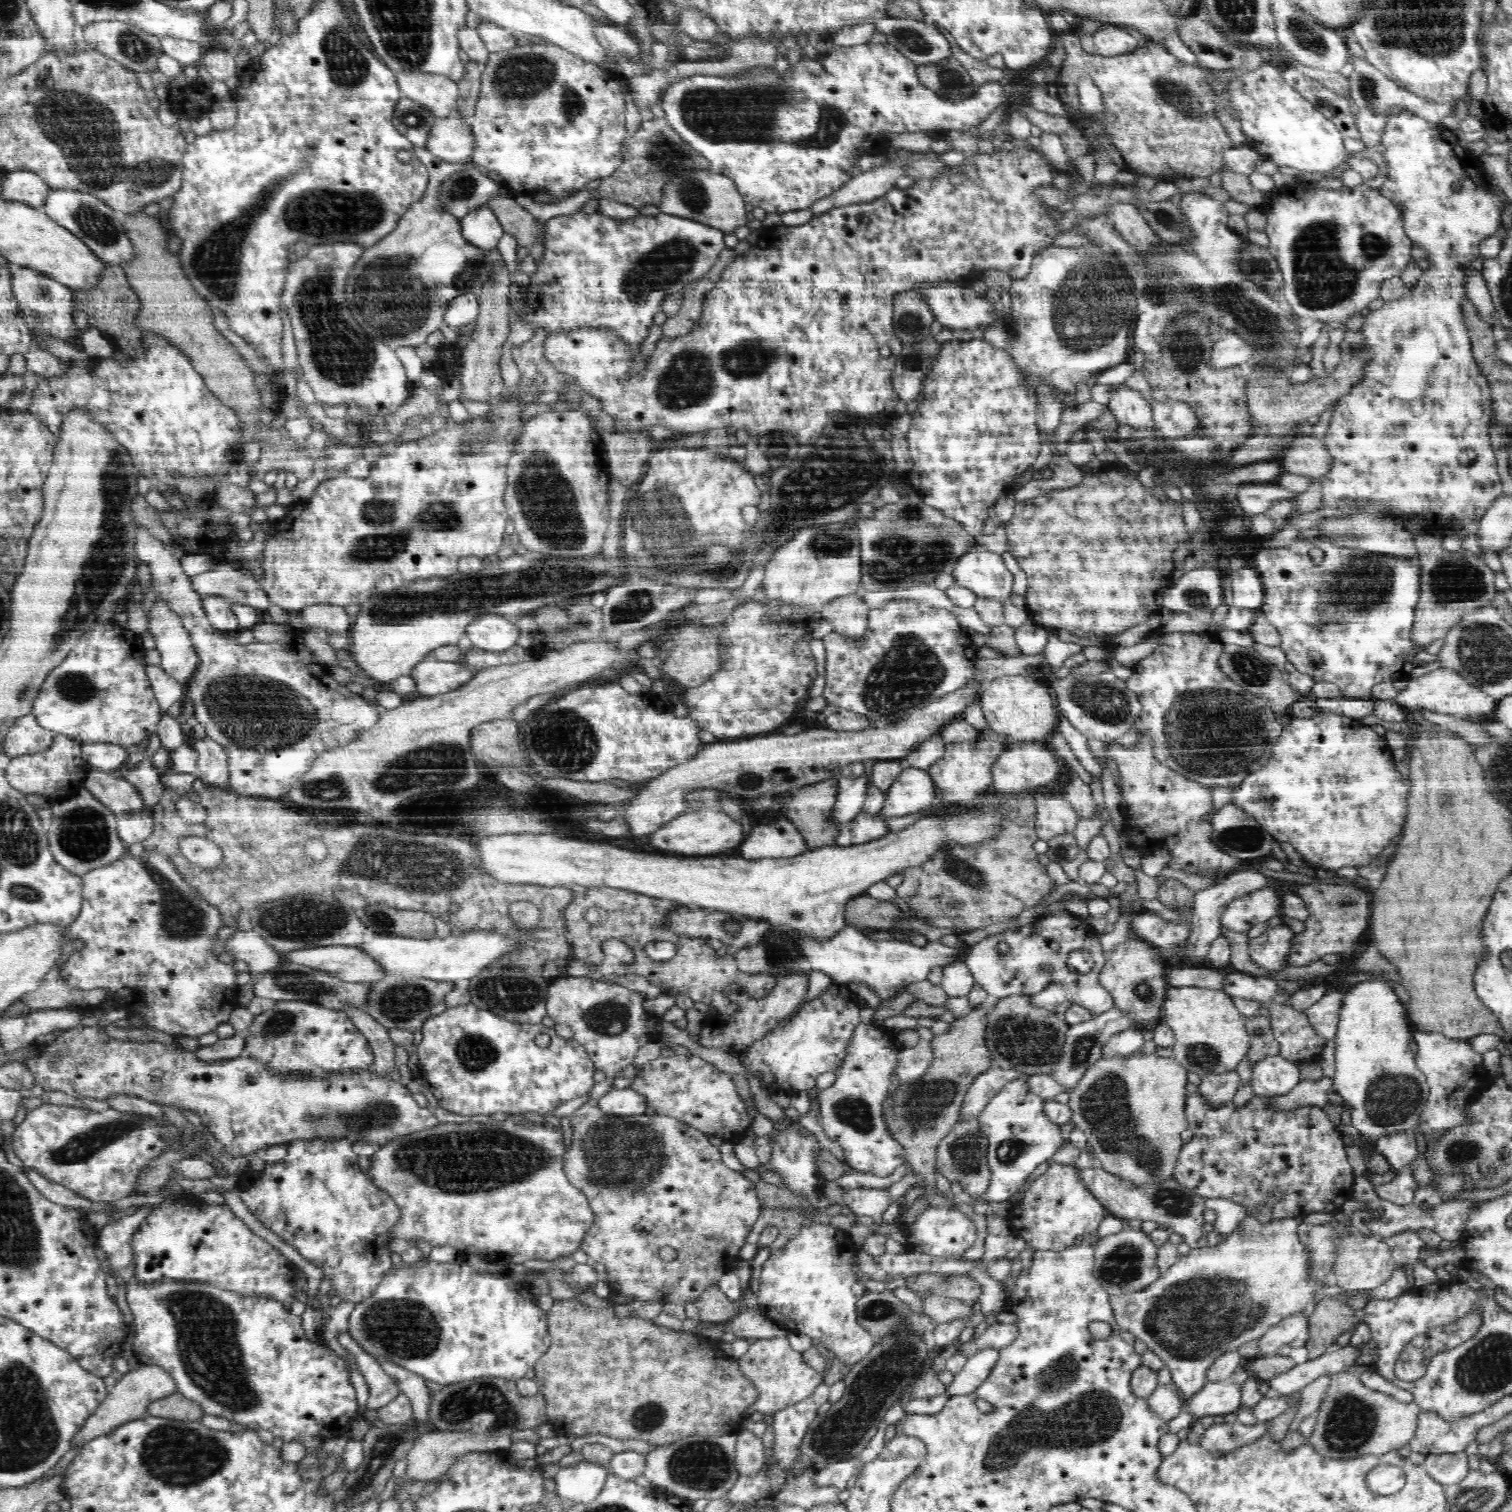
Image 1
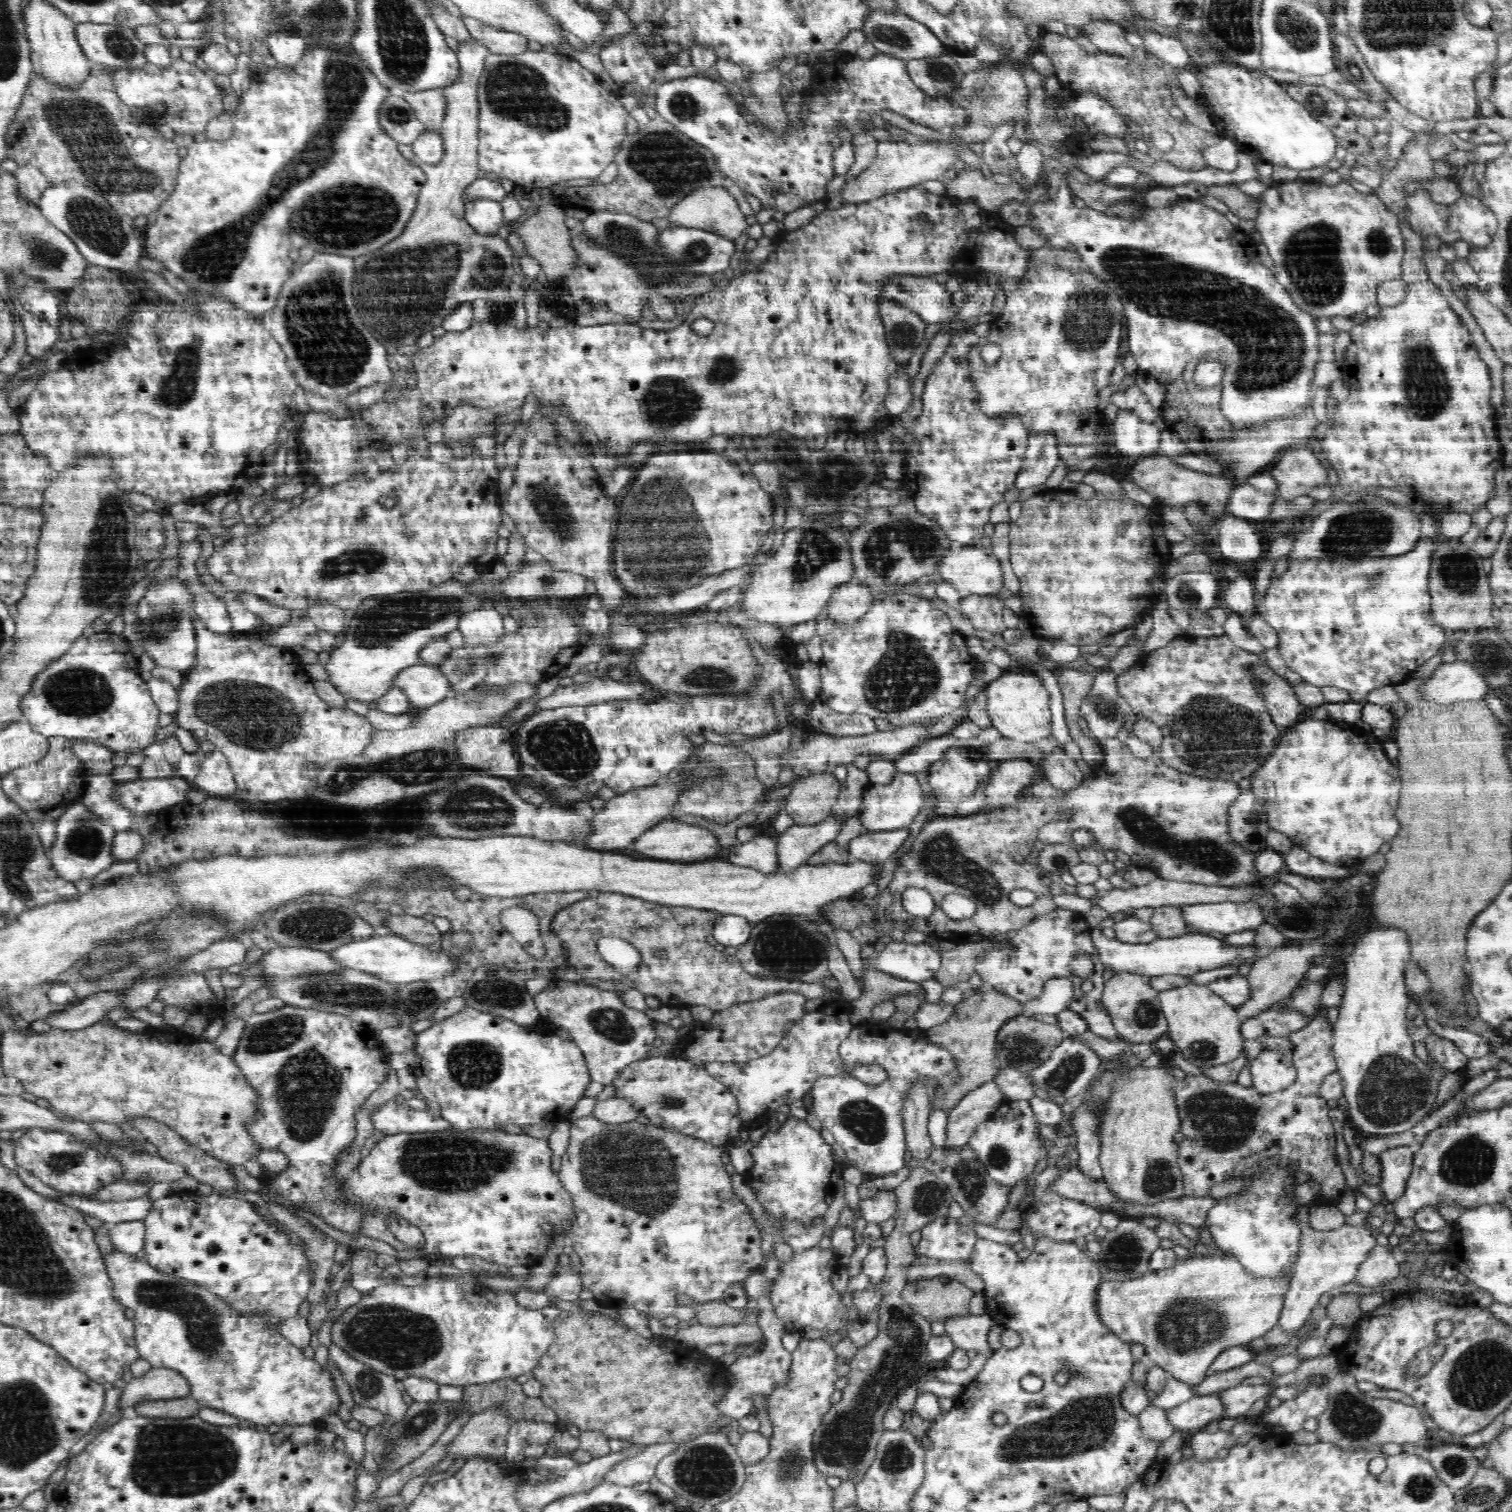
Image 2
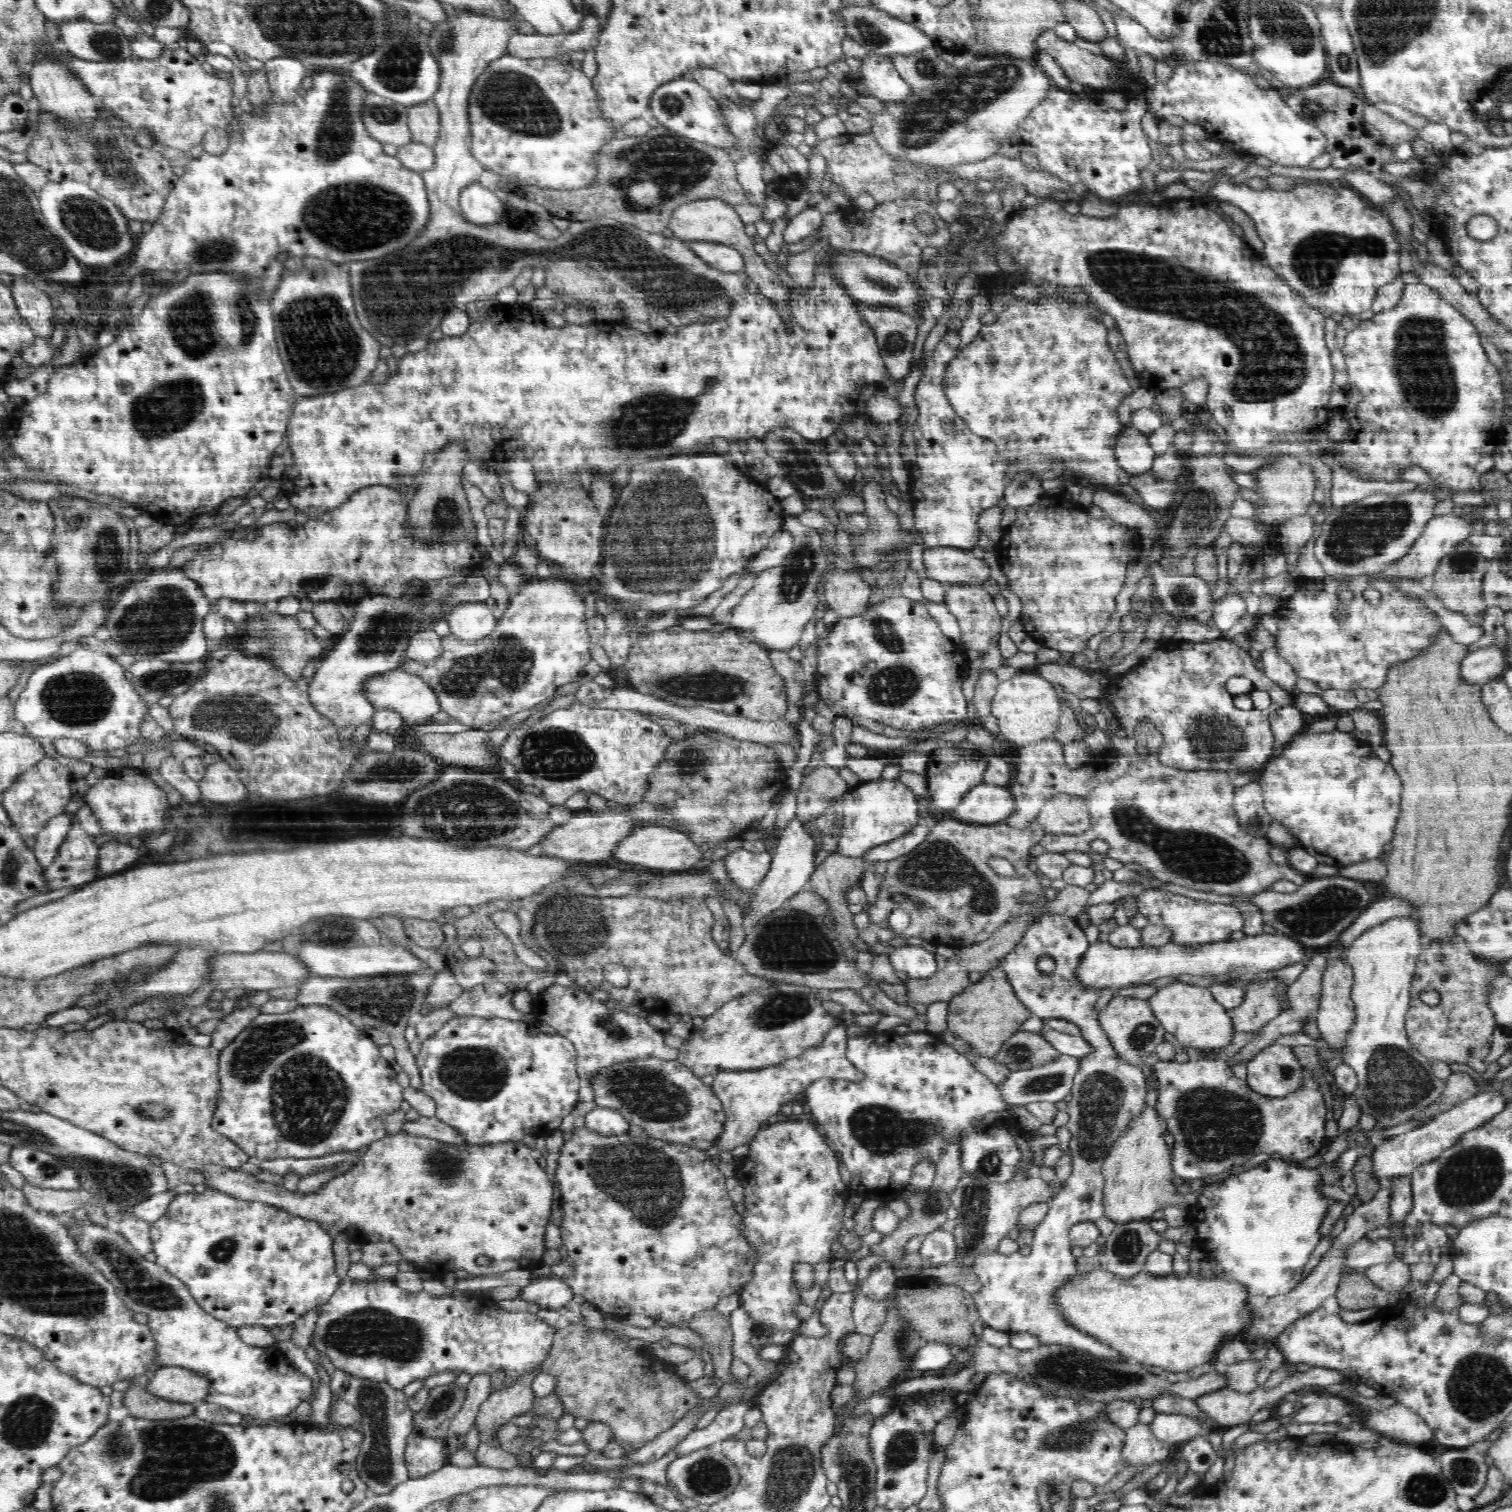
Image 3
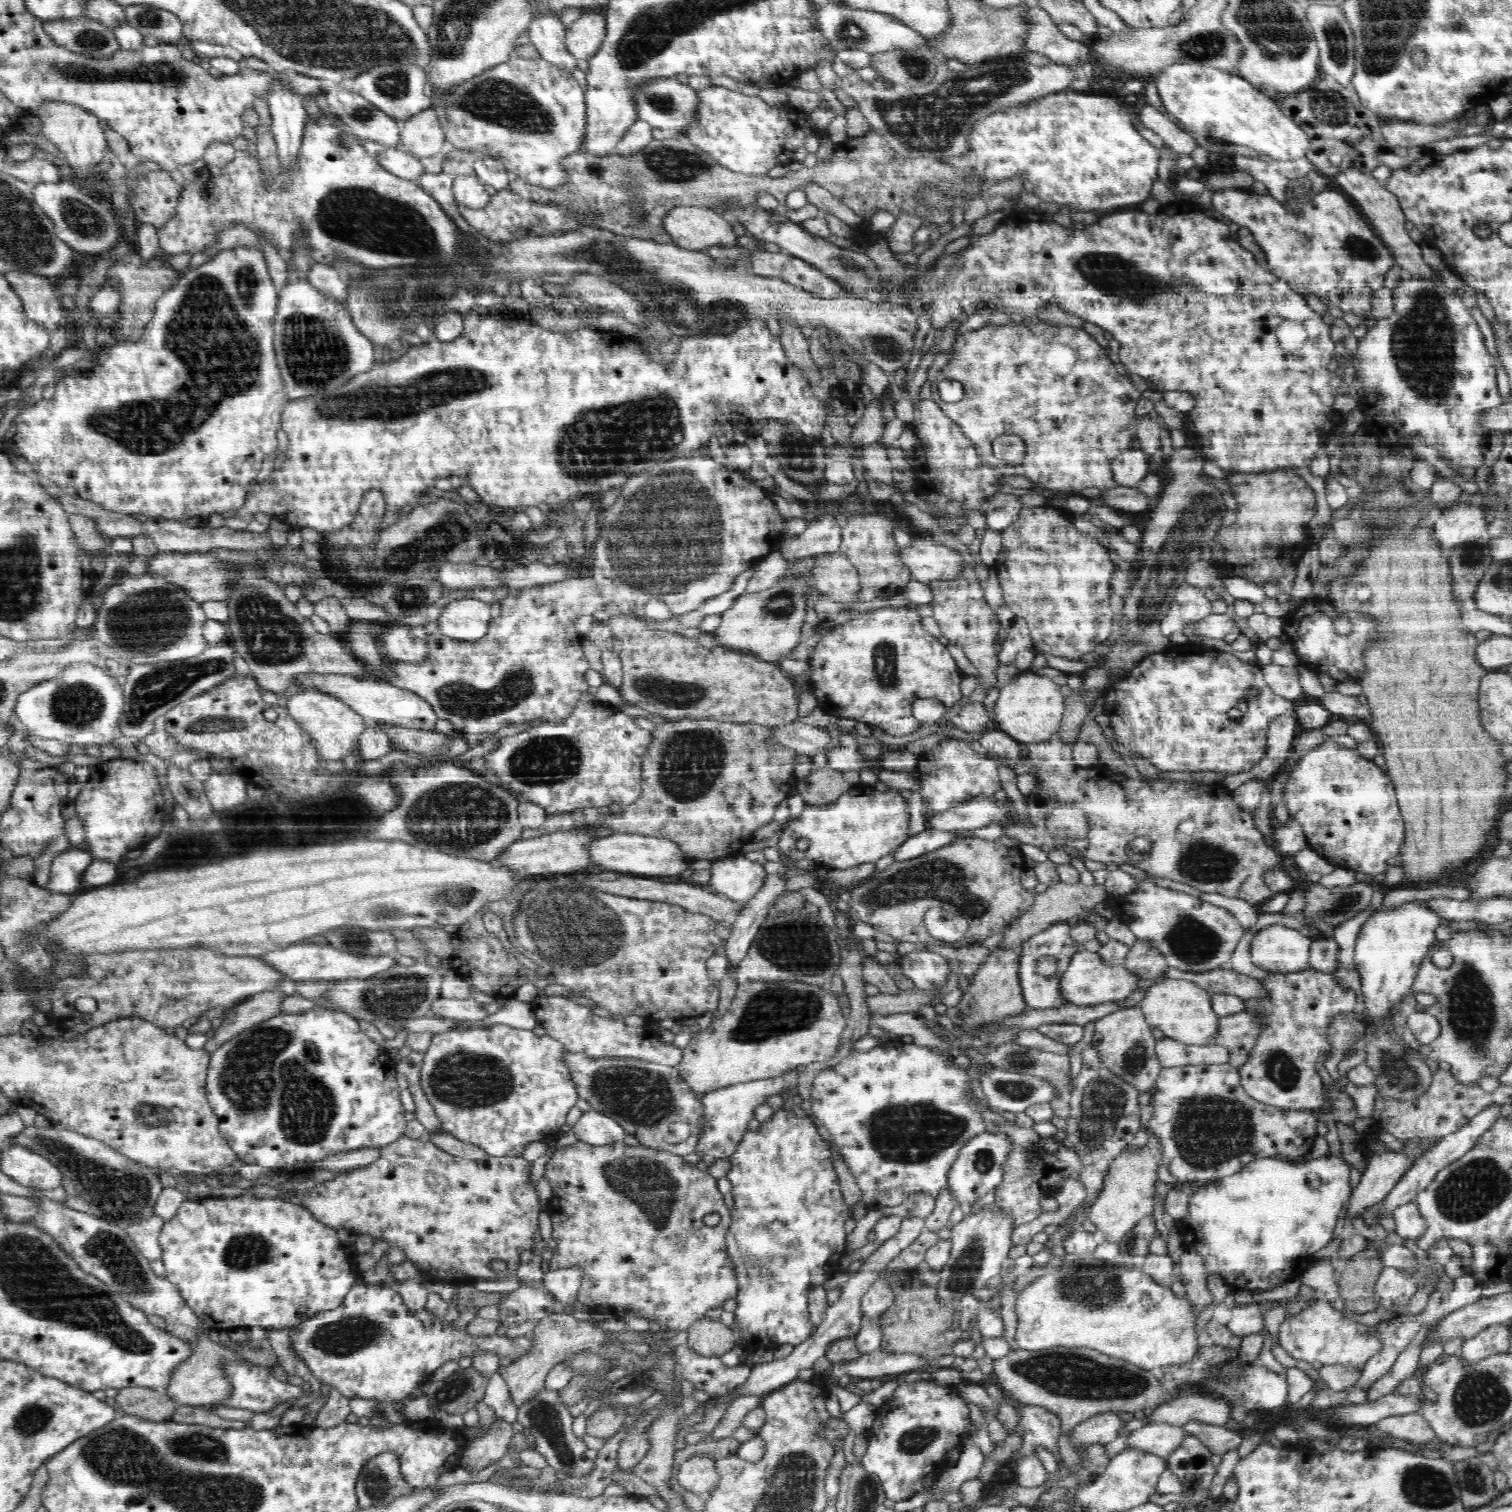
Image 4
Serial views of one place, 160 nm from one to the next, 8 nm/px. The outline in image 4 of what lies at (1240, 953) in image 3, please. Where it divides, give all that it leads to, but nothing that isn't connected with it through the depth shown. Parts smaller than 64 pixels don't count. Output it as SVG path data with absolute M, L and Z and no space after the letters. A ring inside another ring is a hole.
M1269 925L1257 931L1251 941L1251 961L1272 973L1310 969L1313 941L1307 933L1284 925ZM1083 948L1072 955L1069 965L1062 975L1062 980L1060 980L1060 989L1064 1001L1068 1005L1080 1007L1124 1001L1140 985L1140 979L1133 972L1126 970L1123 962L1116 964L1116 966L1106 966L1097 952L1090 952Z

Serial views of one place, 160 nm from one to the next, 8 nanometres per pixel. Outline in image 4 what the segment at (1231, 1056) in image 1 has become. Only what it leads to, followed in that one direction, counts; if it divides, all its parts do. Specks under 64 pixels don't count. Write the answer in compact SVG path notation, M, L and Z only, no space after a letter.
M1164 978L1147 984L1146 989L1140 1008L1148 1025L1162 1031L1165 1037L1186 1045L1206 1046L1218 1036L1220 1017L1212 1009L1211 995L1194 982Z

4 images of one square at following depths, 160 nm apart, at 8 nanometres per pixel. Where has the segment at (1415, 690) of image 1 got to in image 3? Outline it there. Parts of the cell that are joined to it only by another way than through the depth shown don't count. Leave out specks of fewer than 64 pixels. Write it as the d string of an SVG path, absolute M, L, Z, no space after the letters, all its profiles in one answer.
M1500 644L1469 652L1462 660L1462 678L1466 682L1480 685L1501 678L1501 674L1509 666L1506 660L1507 652L1507 646L1500 646Z

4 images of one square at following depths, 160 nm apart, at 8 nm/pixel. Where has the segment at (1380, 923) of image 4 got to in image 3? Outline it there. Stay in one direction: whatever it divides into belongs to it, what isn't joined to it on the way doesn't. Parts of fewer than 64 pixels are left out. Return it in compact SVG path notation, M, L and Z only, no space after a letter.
M1390 918L1382 924L1365 930L1348 947L1347 959L1354 971L1354 985L1351 1000L1355 1004L1355 1024L1350 1035L1346 1036L1345 1048L1342 1050L1343 1063L1348 1064L1358 1075L1358 1088L1354 1098L1362 1113L1376 1119L1376 1127L1388 1129L1410 1121L1417 1112L1433 1103L1444 1090L1445 1081L1432 1073L1429 1060L1421 1053L1412 1050L1406 1033L1406 1022L1410 1003L1411 986L1414 979L1418 956L1423 951L1420 946L1420 924L1416 918Z

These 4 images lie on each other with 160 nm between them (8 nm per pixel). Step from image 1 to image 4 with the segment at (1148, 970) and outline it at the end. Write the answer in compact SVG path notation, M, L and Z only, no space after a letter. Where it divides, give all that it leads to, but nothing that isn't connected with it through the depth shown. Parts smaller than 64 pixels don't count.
M1140 1006L1120 1009L1095 1022L1096 1031L1092 1039L1094 1051L1102 1059L1102 1065L1118 1078L1133 1086L1139 1093L1153 1091L1158 1074L1163 1070L1156 1057L1155 1045L1158 1040L1152 1035Z

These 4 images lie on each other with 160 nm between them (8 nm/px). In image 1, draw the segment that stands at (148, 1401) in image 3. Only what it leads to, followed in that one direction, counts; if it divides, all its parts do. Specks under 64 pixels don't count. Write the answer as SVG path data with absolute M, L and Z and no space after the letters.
M176 1392L150 1403L147 1414L181 1421L200 1421L205 1412L194 1400L187 1399L183 1394Z

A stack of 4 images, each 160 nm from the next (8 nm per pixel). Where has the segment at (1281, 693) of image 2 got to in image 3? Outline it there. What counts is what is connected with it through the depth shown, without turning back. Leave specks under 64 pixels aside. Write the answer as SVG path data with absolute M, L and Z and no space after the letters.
M1286 704L1269 716L1270 726L1275 736L1274 755L1277 755L1285 744L1292 740L1296 733L1300 733L1304 728L1304 718L1302 712L1293 704Z

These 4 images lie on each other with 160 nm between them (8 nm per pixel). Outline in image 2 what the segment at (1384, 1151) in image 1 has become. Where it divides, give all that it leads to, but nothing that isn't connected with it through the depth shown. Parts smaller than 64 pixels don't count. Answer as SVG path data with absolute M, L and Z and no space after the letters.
M1396 1146L1396 1148L1388 1148L1379 1155L1383 1168L1380 1188L1389 1202L1398 1200L1406 1190L1415 1153L1409 1146Z

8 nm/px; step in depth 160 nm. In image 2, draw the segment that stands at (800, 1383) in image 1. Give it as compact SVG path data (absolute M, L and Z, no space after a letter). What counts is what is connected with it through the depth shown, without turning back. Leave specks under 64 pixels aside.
M768 1296L758 1298L757 1306L759 1313L754 1321L762 1329L765 1342L756 1350L755 1355L746 1356L744 1354L728 1367L730 1374L736 1379L736 1384L727 1390L727 1393L717 1404L717 1409L724 1416L733 1419L741 1419L754 1413L753 1396L762 1395L762 1397L767 1398L774 1387L783 1385L787 1381L791 1369L792 1353L786 1351L781 1343L782 1335L786 1330L782 1325L782 1321L774 1313L771 1298Z

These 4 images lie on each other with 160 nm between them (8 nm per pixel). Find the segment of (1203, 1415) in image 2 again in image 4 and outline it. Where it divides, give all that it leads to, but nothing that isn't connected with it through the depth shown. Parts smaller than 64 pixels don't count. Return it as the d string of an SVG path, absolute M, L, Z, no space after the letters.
M1152 1422L1132 1431L1125 1442L1125 1448L1141 1450L1166 1460L1167 1456L1180 1446L1186 1434L1189 1433L1182 1426Z

